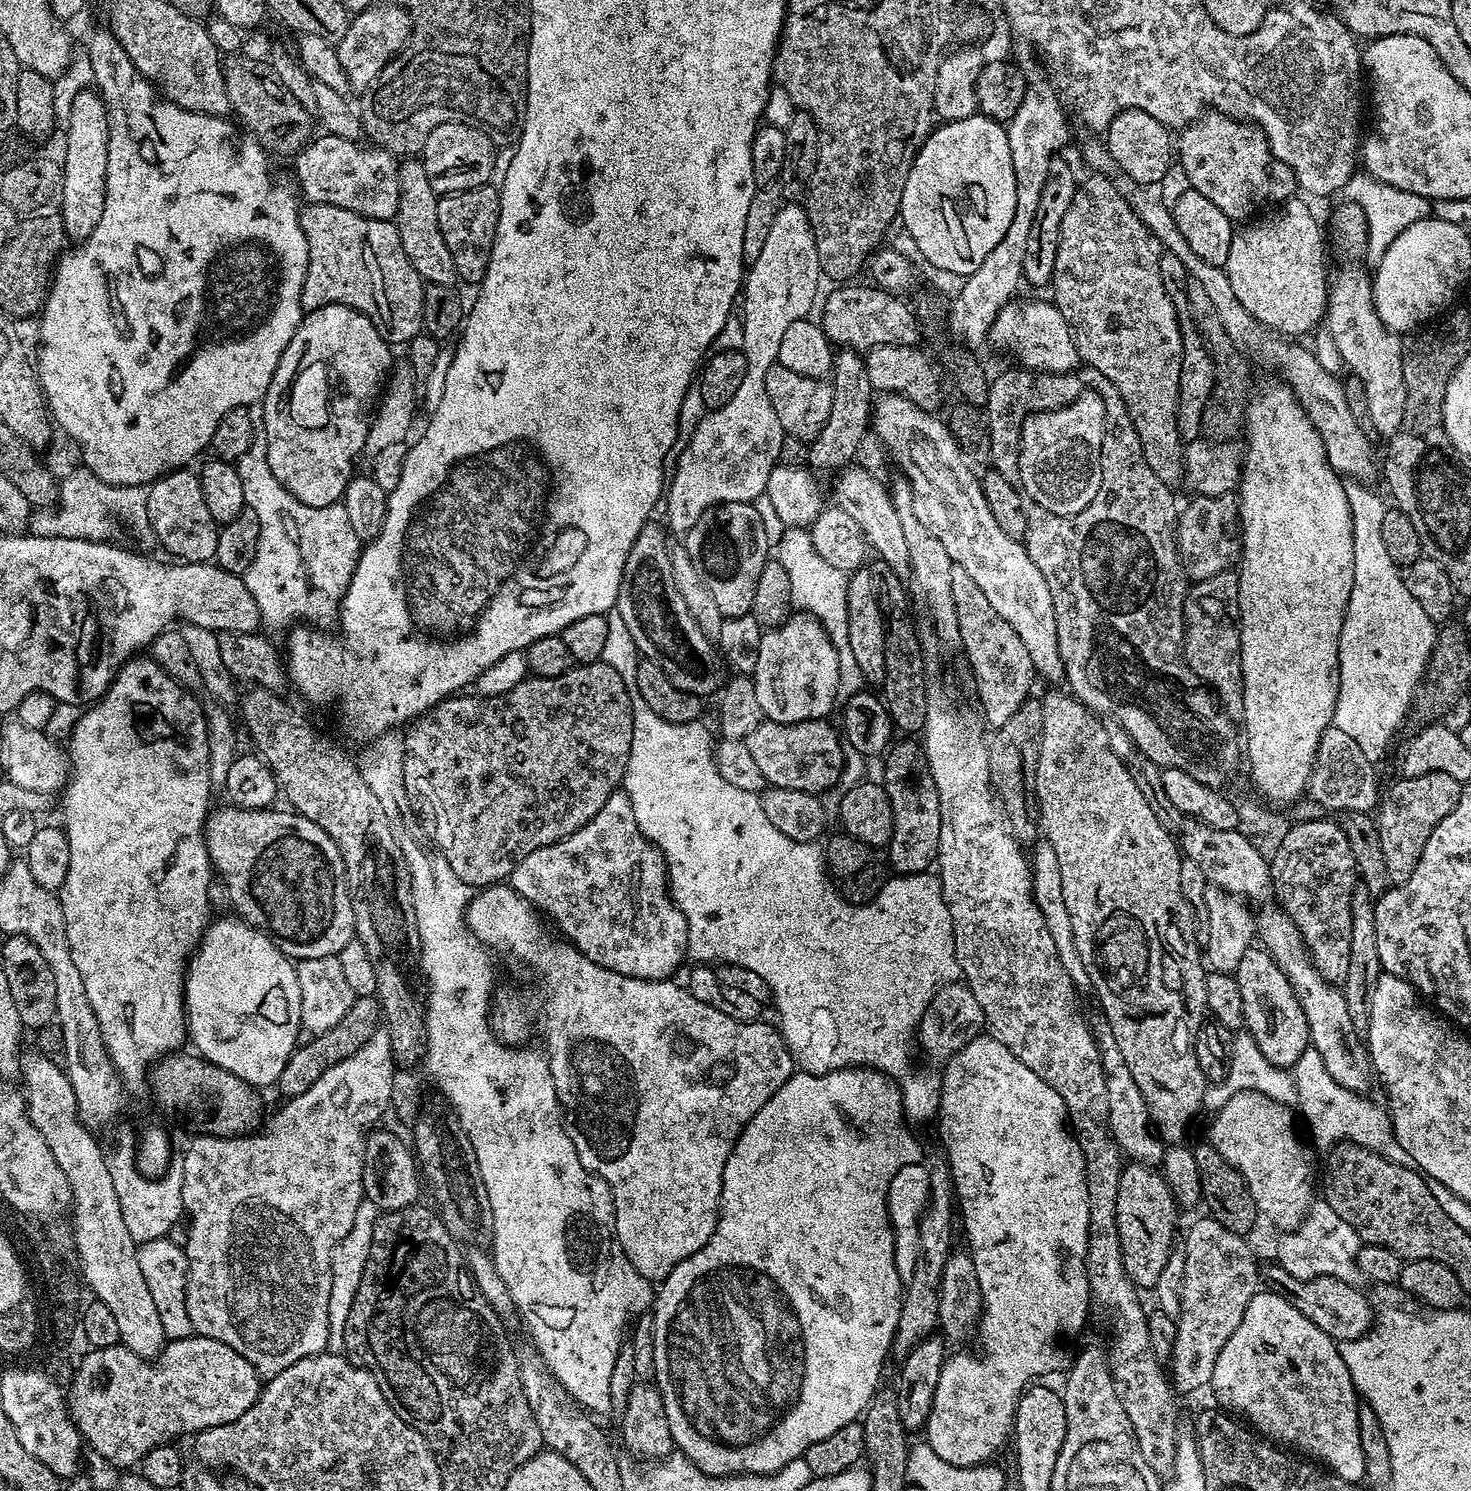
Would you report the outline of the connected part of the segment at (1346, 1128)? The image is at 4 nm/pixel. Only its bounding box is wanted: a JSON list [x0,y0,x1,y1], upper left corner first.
[1290,1046,1416,1168]

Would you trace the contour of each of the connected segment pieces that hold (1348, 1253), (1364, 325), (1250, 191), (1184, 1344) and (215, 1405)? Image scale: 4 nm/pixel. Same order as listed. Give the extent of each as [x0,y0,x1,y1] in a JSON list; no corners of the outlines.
[[1276,1199,1361,1284],[1326,268,1406,438],[1178,110,1298,222],[1170,1218,1262,1393],[71,1334,262,1470]]

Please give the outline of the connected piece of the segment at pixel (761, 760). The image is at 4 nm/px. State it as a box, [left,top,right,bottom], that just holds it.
[746,718,846,794]

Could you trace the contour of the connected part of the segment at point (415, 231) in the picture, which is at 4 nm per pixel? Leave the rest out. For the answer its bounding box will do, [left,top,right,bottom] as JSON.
[395,158,457,284]

